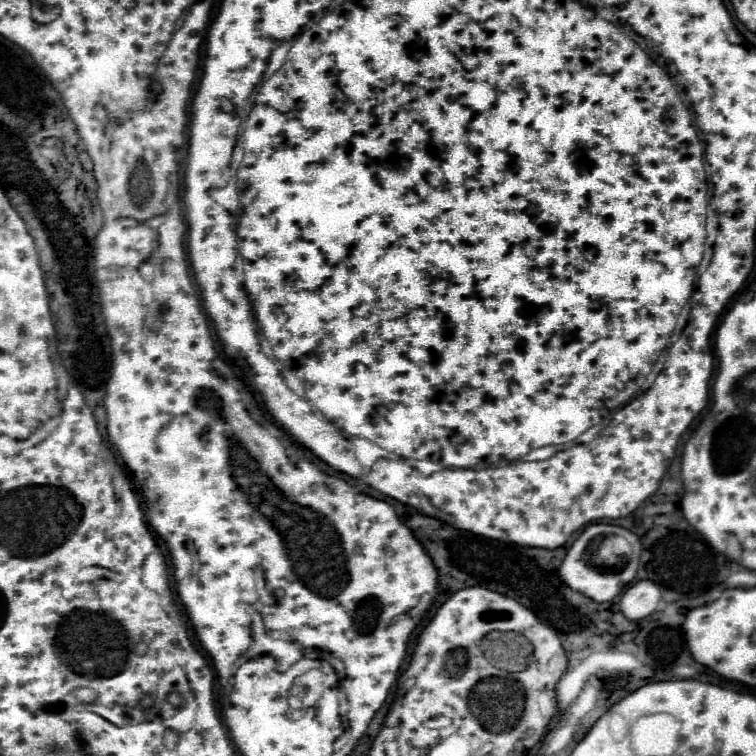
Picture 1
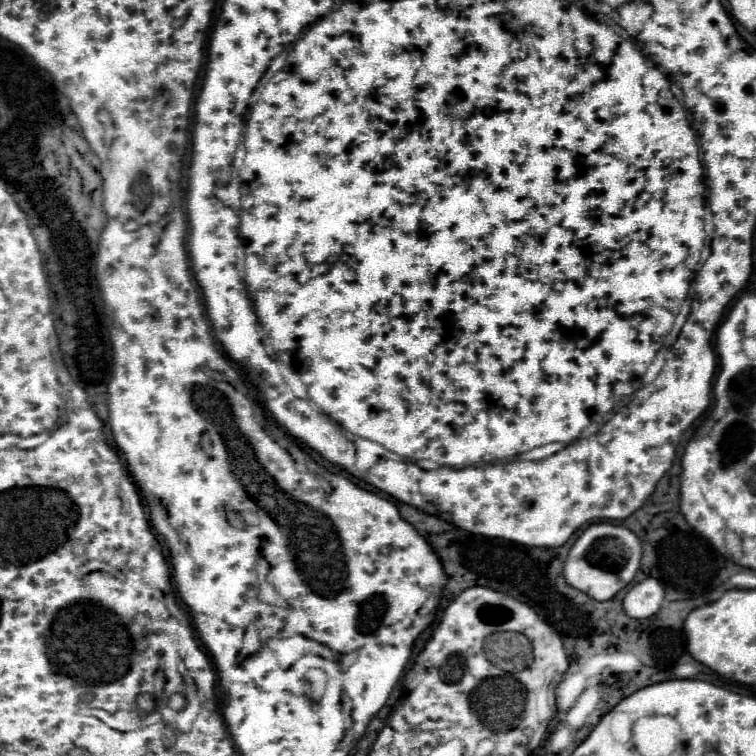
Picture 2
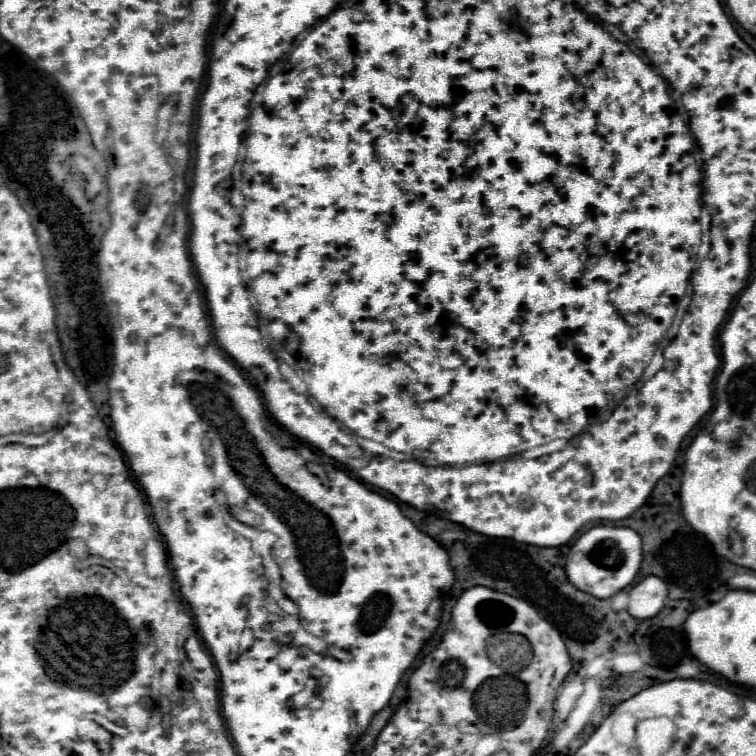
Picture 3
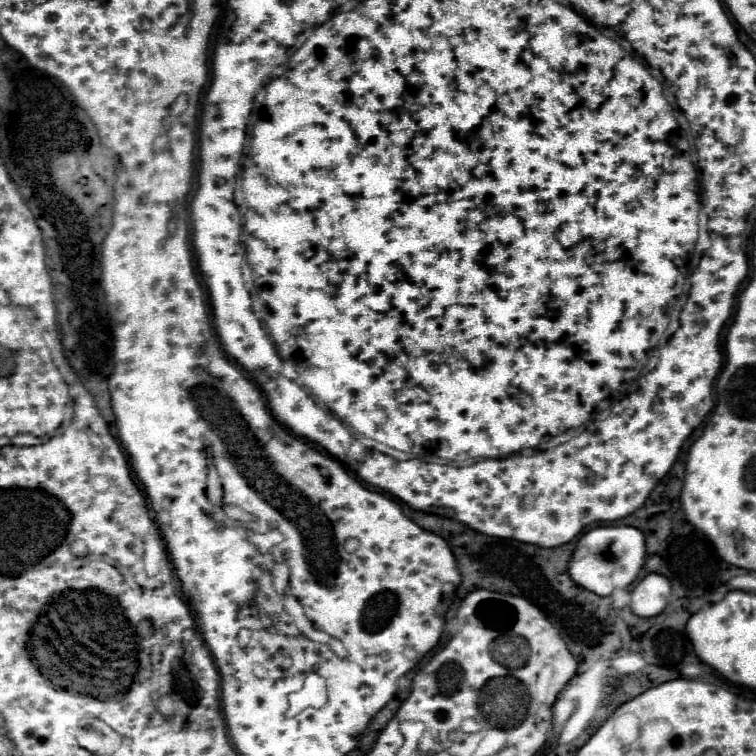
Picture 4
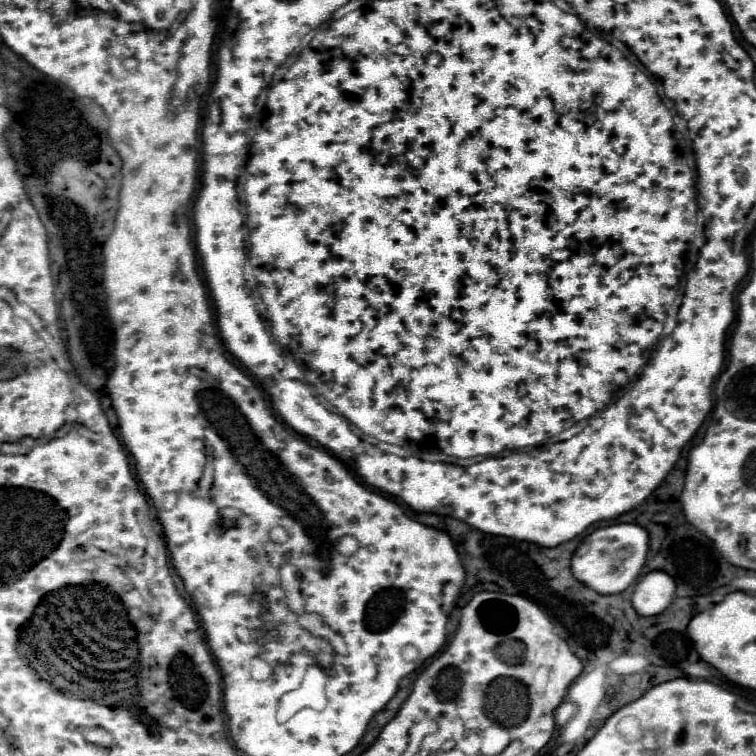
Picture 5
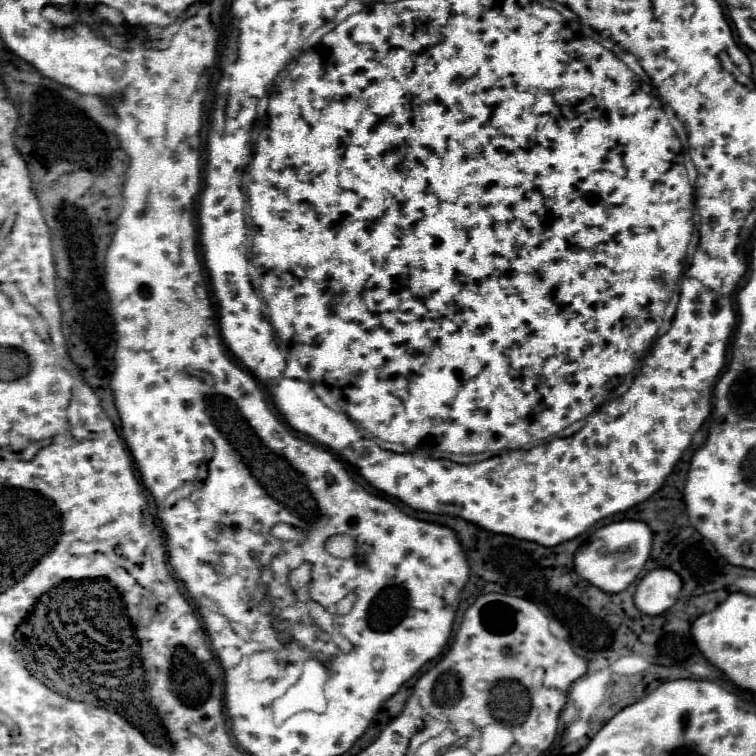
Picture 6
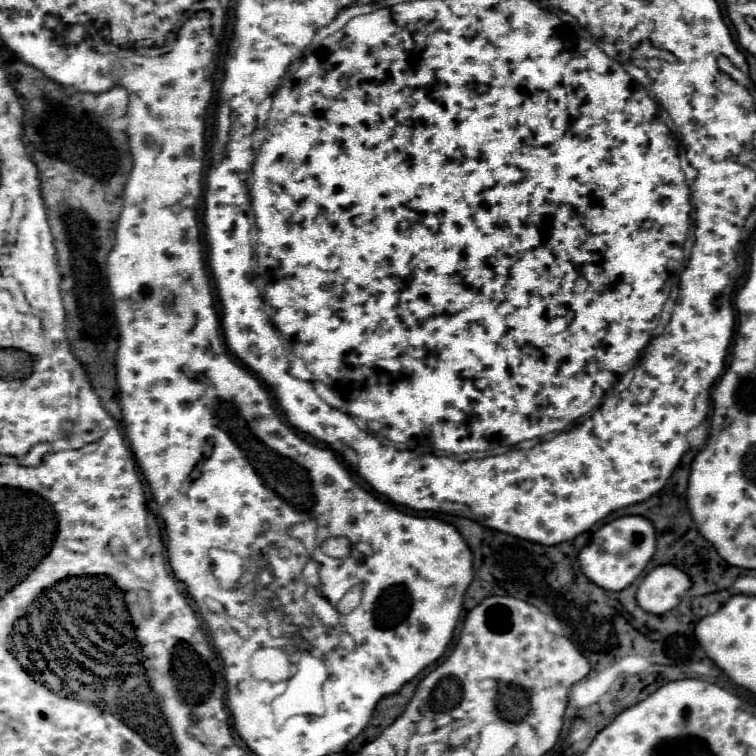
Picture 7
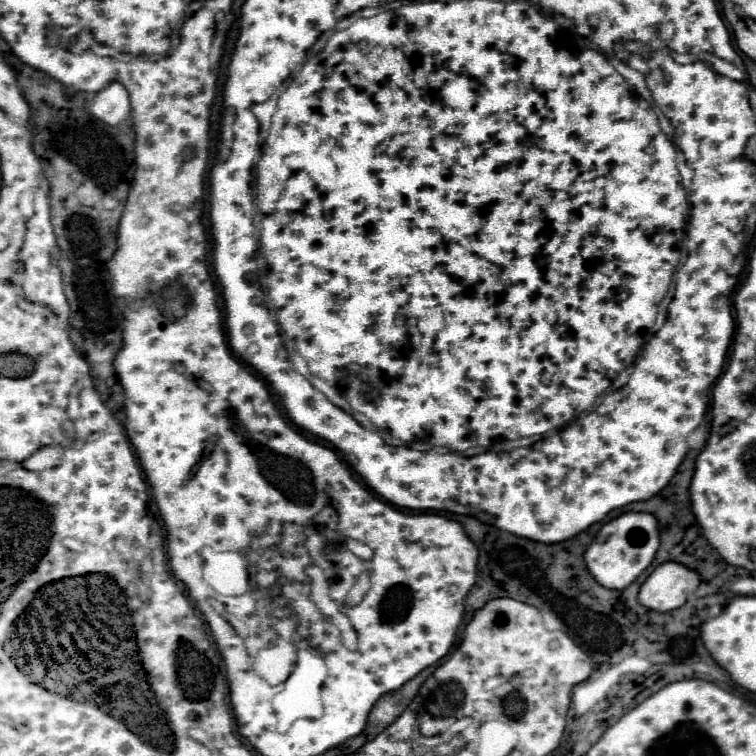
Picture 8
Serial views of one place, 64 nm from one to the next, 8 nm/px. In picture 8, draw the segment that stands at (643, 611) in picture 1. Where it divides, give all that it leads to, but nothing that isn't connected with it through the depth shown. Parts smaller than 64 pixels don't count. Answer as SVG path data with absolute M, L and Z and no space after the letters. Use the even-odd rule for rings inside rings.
M664 562L640 586L638 602L654 612L670 612L680 608L698 584L698 572L678 562Z

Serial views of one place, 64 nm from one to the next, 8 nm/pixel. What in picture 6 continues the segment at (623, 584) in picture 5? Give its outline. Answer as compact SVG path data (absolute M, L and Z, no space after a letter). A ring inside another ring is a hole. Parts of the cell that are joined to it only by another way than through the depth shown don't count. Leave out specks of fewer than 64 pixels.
M636 520L612 522L598 528L590 540L574 554L576 572L602 592L622 592L626 590L642 572L652 548L652 532L648 524Z

